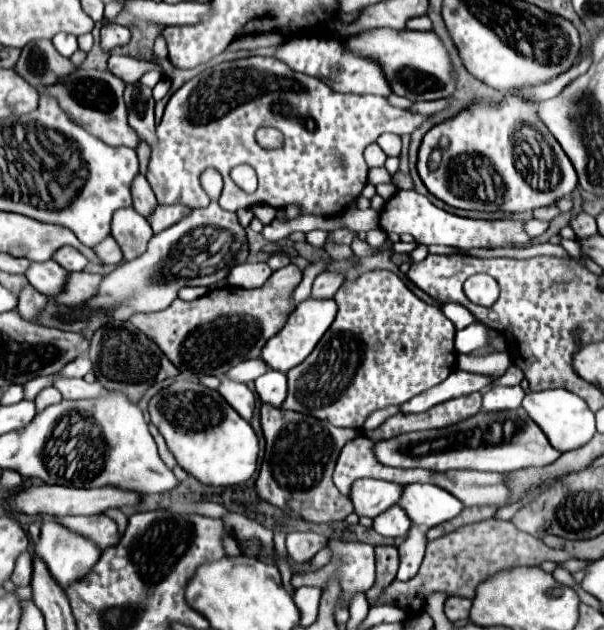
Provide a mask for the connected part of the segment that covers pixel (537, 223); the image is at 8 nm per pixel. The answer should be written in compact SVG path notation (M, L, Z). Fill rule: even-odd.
M531 219L525 224L525 231L531 239L543 234L549 227L549 222Z

